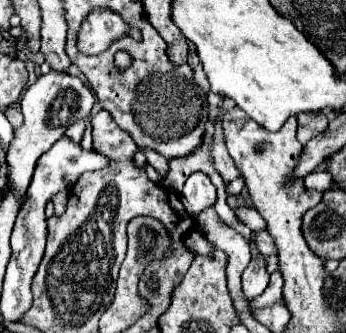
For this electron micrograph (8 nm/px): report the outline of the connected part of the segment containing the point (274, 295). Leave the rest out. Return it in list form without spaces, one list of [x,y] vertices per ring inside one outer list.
[[[271,273],[271,281],[267,285],[267,289],[263,291],[263,295],[259,295],[257,299],[253,299],[253,305],[255,307],[269,307],[269,305],[275,305],[277,301],[283,299],[283,293],[281,293],[281,287],[283,287],[283,277],[281,273]]]

